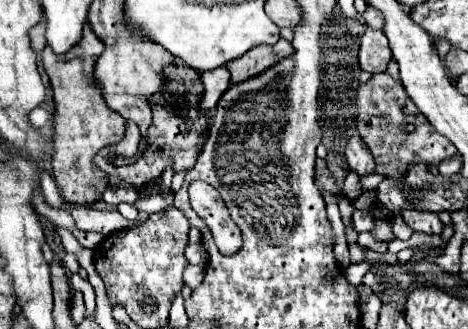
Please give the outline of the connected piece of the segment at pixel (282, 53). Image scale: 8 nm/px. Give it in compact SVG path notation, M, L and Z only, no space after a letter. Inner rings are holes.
M279 38L279 42L273 46L259 44L251 50L247 50L243 56L225 64L231 72L231 84L237 84L237 82L243 82L251 76L261 74L263 70L277 64L281 58L285 58L289 54L293 54L293 46L285 38Z

